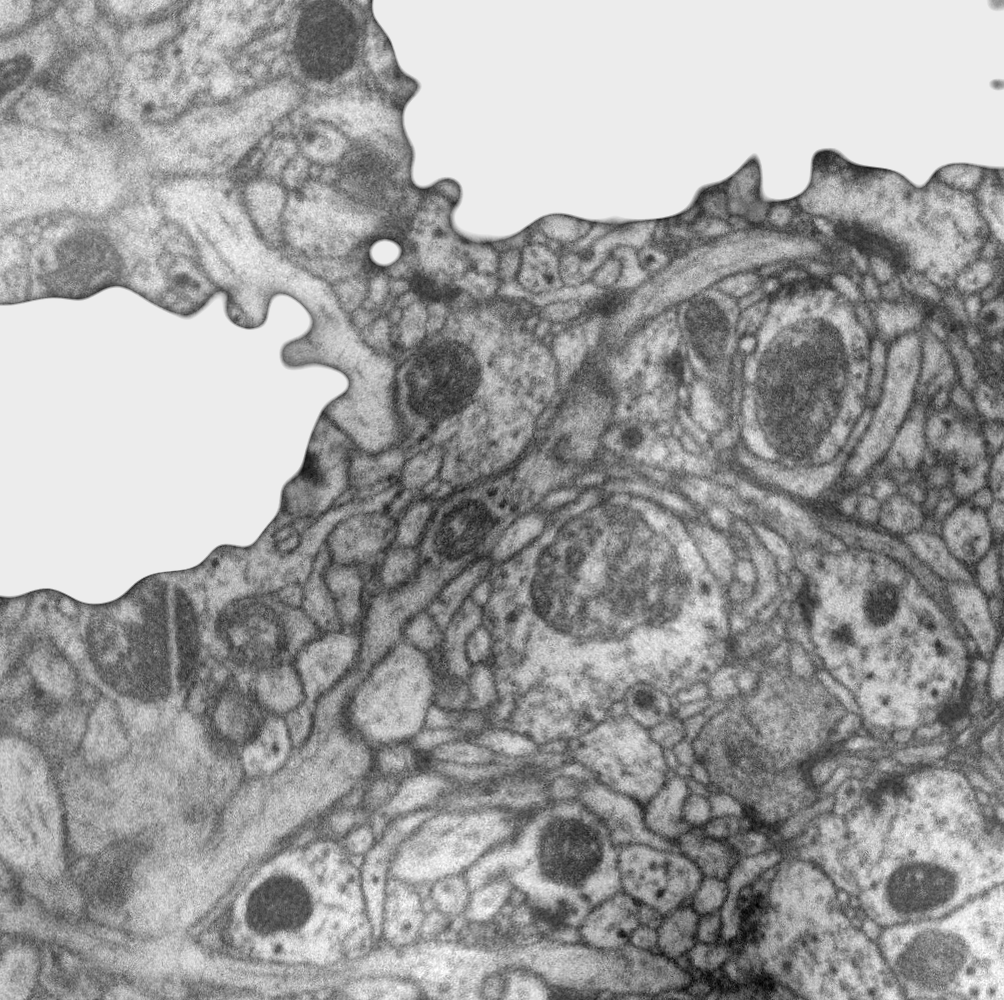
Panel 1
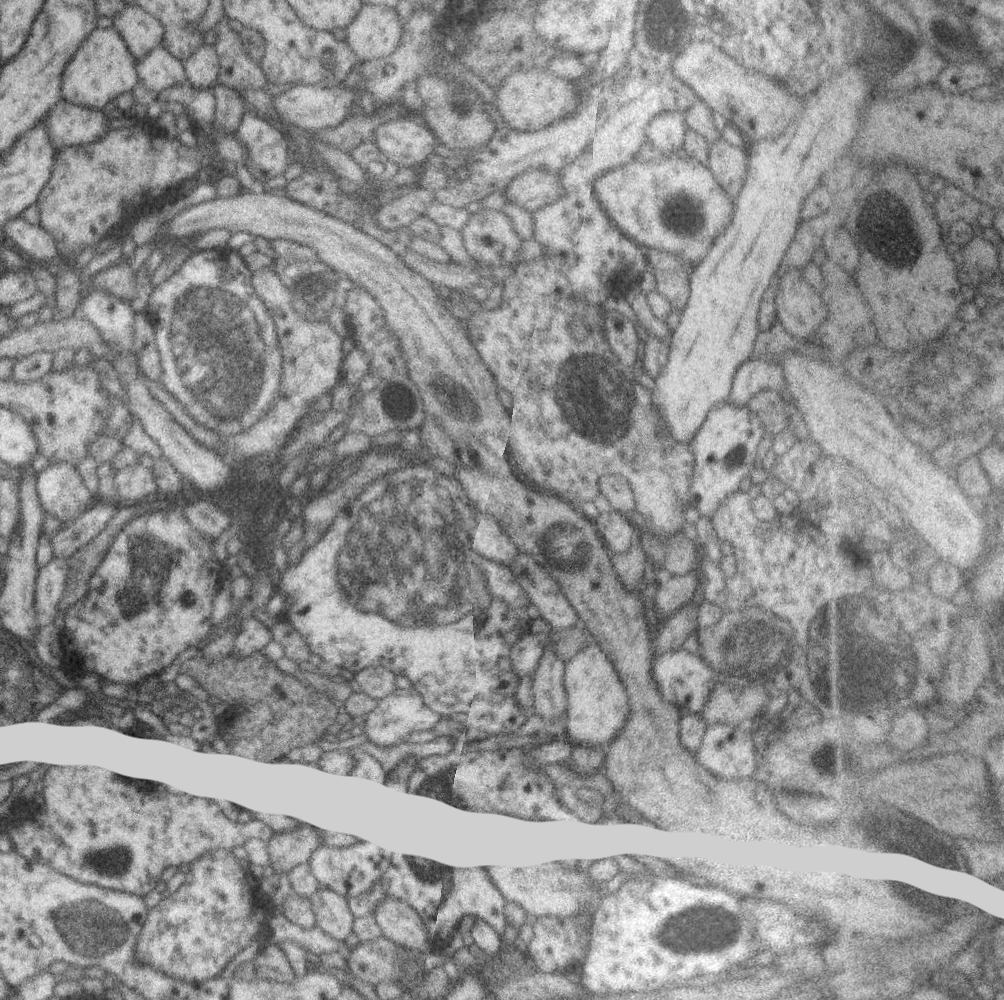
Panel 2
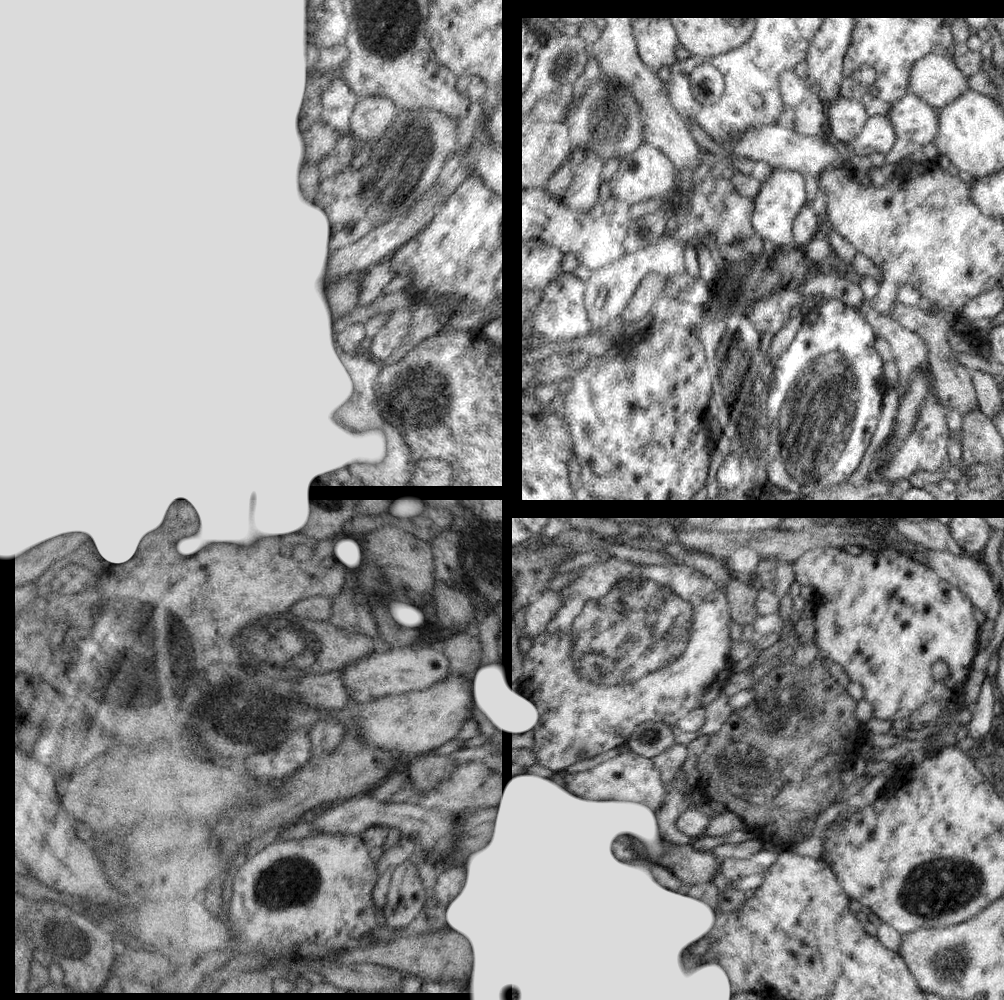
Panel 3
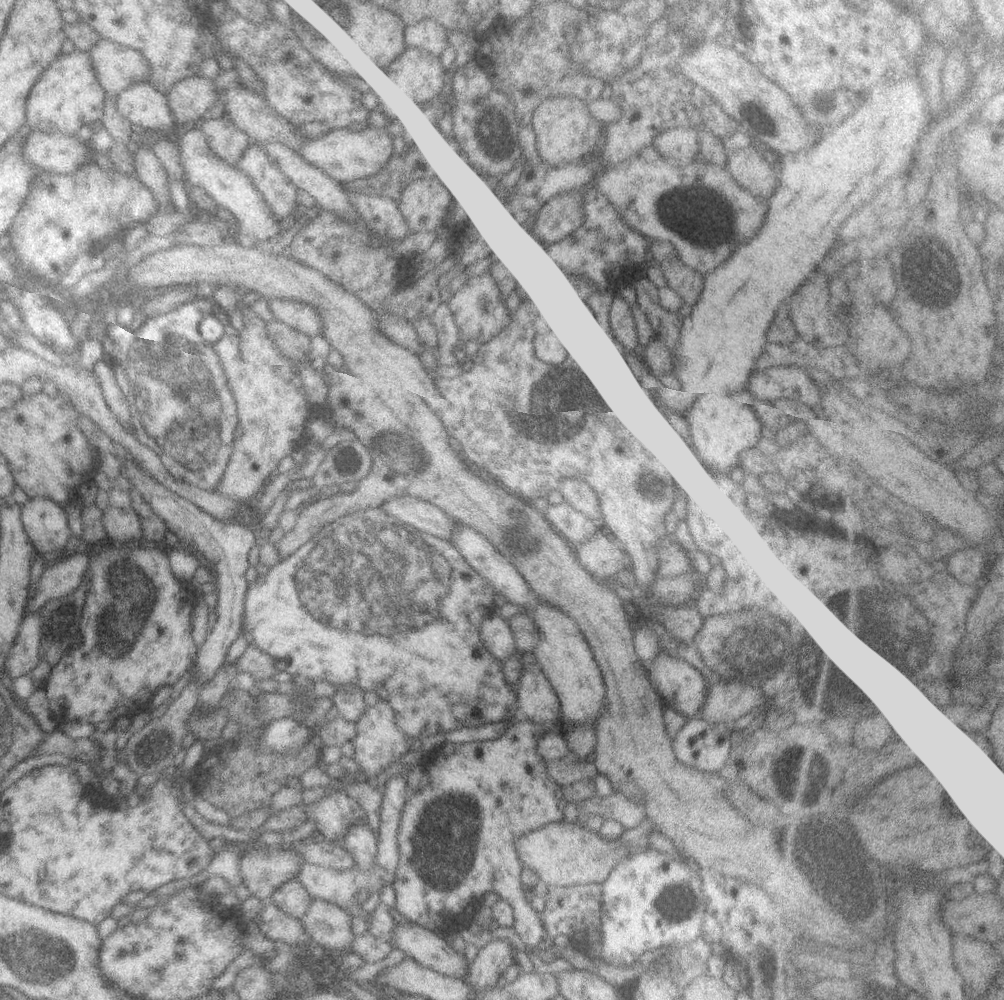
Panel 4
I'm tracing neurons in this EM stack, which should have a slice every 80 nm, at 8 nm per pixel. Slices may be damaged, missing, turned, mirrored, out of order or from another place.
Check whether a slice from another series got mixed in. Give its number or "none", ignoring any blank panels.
none

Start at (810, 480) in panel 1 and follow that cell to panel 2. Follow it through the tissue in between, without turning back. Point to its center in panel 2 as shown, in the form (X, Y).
(309, 352)

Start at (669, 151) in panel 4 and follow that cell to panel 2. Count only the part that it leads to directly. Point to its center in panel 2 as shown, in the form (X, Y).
(667, 132)

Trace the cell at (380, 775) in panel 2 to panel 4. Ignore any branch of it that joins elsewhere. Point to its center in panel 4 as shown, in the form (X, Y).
(358, 842)

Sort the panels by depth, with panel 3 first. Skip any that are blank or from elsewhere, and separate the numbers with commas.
3, 1, 2, 4

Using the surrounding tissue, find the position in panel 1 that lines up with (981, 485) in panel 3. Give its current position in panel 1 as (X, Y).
(969, 489)

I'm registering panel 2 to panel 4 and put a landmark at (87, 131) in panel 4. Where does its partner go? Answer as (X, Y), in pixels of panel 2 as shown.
(122, 100)

